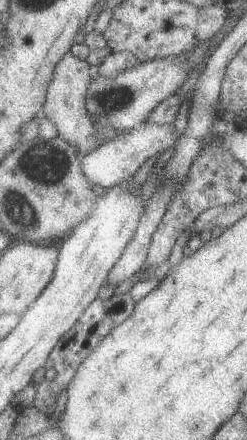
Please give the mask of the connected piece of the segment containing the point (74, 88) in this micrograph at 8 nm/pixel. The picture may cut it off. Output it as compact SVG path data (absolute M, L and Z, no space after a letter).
M66 54L64 60L54 70L52 82L48 86L47 101L43 108L43 112L58 128L61 137L73 147L76 147L81 157L98 150L99 147L98 128L96 128L86 104L88 88L90 88L92 80L90 64L86 60L80 60L74 54Z

